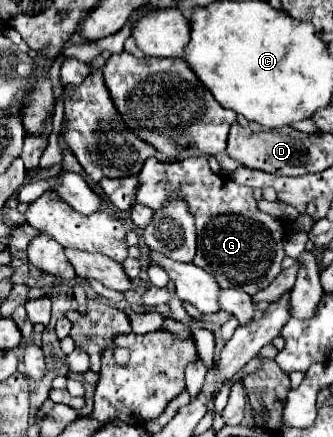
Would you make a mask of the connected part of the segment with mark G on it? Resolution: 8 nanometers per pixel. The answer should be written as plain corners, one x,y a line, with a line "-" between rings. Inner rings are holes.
150,157
138,177
138,203
148,205
154,211
162,209
170,199
182,199
188,203
198,233
198,251
192,263
208,269
222,289
240,289
256,295
278,277
284,259
282,241
286,235
286,221
262,213
256,207
250,187
236,185
232,179
212,173
204,157
188,157
178,163
160,163

